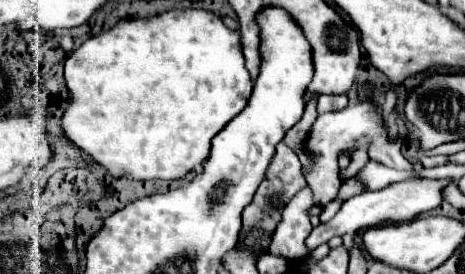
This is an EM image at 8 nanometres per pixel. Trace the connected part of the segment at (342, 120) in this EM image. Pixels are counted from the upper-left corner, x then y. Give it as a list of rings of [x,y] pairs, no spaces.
[[[358,102],[358,104],[350,104],[340,112],[328,112],[328,114],[320,114],[316,118],[316,122],[312,124],[308,136],[302,142],[302,150],[308,156],[308,166],[304,168],[304,178],[308,182],[308,186],[314,192],[314,204],[316,206],[326,206],[328,202],[332,202],[338,196],[340,190],[340,168],[338,168],[338,156],[360,148],[360,146],[368,146],[368,154],[390,166],[396,170],[406,170],[406,172],[414,172],[414,166],[402,156],[400,152],[400,138],[396,142],[388,140],[388,130],[382,126],[380,116],[376,114],[374,106],[370,102]]]

